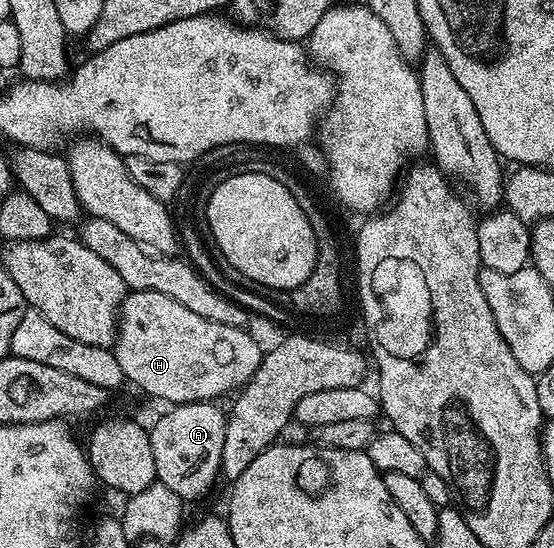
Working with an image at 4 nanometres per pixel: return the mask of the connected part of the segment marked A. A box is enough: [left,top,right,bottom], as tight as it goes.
[149,402,226,502]

